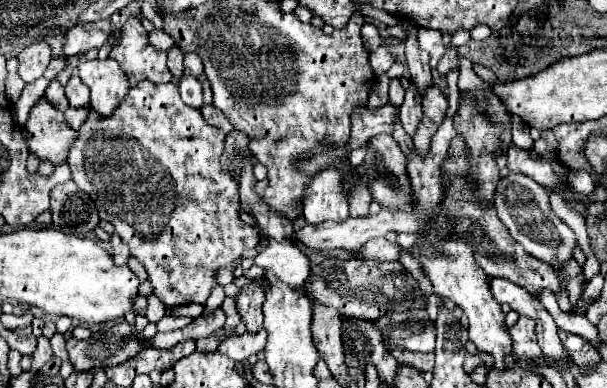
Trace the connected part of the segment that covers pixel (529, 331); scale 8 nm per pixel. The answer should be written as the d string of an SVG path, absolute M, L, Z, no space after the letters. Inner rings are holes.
M520 316L518 322L512 328L508 328L508 334L512 338L514 354L518 354L518 358L528 356L528 358L534 358L538 362L544 362L542 360L542 354L540 354L540 348L538 348L538 342L536 342L534 326L536 324L532 322L532 318Z

